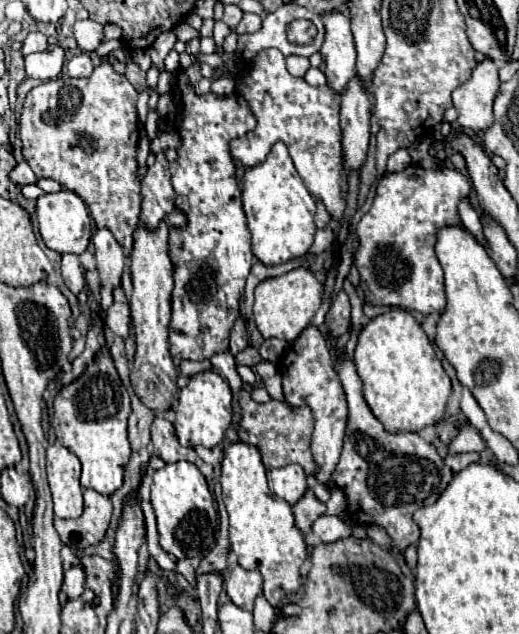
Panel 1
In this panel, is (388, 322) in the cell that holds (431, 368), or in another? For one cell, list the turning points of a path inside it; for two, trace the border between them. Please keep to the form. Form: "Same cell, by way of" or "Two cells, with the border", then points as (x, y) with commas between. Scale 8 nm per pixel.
Same cell, by way of (401, 351)

